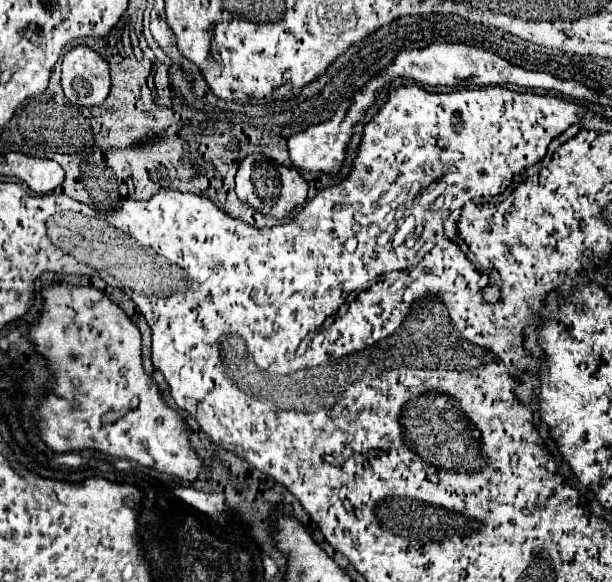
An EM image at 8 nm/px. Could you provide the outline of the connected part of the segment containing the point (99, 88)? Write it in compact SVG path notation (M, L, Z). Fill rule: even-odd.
M74 47L62 61L62 89L76 107L100 107L110 91L108 63L88 47Z

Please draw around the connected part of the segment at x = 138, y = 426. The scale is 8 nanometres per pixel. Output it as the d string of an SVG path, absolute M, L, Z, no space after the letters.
M46 287L44 313L40 323L32 327L30 337L56 373L52 393L36 413L36 419L40 419L40 431L46 435L42 441L48 447L58 453L98 449L114 457L128 457L144 467L170 473L182 481L194 481L198 477L202 465L186 439L184 421L160 399L158 387L148 385L148 375L144 373L140 359L140 331L104 293L94 287Z

